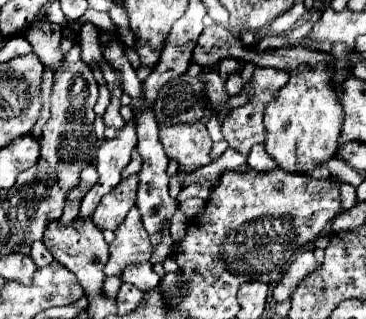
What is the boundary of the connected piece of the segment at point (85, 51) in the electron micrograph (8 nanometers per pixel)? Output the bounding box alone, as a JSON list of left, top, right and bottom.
[80,22,102,66]

